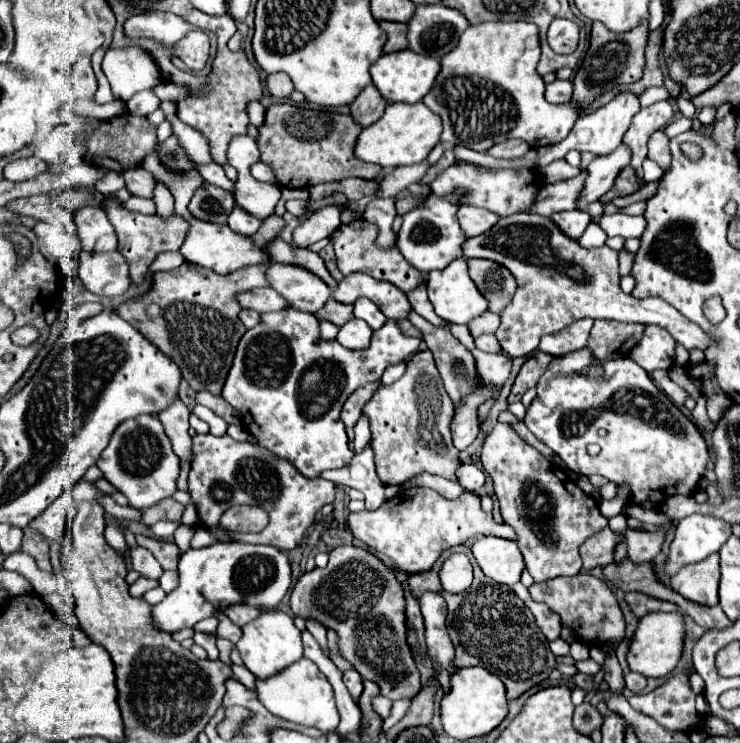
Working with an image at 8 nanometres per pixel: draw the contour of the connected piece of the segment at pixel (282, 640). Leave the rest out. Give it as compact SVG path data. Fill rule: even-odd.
M264 610L256 620L242 626L242 638L236 644L236 650L240 652L244 666L256 676L256 678L268 678L276 674L278 670L290 666L292 662L302 658L302 640L300 630L296 628L294 620L282 612L282 610Z

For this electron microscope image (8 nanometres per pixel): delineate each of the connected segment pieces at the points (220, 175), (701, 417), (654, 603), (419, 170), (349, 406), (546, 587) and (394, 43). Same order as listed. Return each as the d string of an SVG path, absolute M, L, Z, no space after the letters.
M212 162L212 164L208 164L204 168L198 168L198 170L202 172L202 176L204 176L206 182L210 182L210 184L214 184L218 188L224 188L224 190L228 190L228 192L234 194L234 182L226 178L226 174L224 174L224 170L222 170L220 164Z
M700 396L697 399L697 403L695 408L692 411L693 421L698 425L698 427L707 433L711 433L714 431L715 426L710 421L707 411L706 411L706 398L704 396Z
M628 592L624 596L630 612L638 618L650 614L650 612L676 612L678 608L672 604L672 602L660 602L652 596L646 596L646 594L640 594L640 592Z
M418 162L418 164L410 164L410 166L398 166L394 168L388 176L384 176L380 180L380 188L376 192L378 198L396 198L402 190L406 190L410 184L416 184L424 178L426 170L430 168L430 164Z
M376 382L376 384L366 384L364 388L358 388L358 390L346 400L346 404L344 404L344 408L342 408L342 414L340 414L340 416L342 416L342 422L346 424L346 428L354 428L358 416L362 414L364 404L372 398L372 394L376 392L378 384L380 384L380 382Z
M576 574L576 576L560 576L558 580L546 580L546 582L538 582L532 584L528 588L530 598L536 602L544 602L552 612L556 612L562 620L564 626L568 626L572 630L572 636L586 644L586 646L610 646L610 652L606 656L604 666L608 668L608 676L604 676L604 680L608 682L608 686L612 688L614 694L622 694L624 692L624 676L622 676L622 668L616 660L616 648L618 644L624 640L624 614L612 594L612 590L608 588L608 584L592 574Z
M380 22L380 28L388 34L388 40L384 44L384 54L404 50L408 40L406 40L406 24L400 22Z

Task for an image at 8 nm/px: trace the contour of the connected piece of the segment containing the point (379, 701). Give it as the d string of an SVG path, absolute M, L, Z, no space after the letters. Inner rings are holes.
M382 695L374 698L372 706L383 719L387 718L392 708L392 701Z

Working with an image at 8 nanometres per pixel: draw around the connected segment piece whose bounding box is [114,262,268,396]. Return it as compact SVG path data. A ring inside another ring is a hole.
M184 262L170 272L154 272L152 288L142 296L126 300L114 312L140 330L160 352L172 358L192 390L208 390L210 394L220 396L238 340L246 332L244 324L238 320L240 306L236 294L268 286L264 276L266 268L268 264L248 266L220 276L208 268Z

